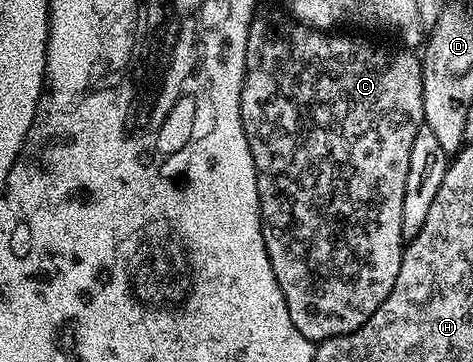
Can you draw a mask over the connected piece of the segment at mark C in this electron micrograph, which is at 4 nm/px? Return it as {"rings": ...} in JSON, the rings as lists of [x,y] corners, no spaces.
{"rings":[[[261,16],[254,17],[249,35],[247,36],[247,56],[245,57],[245,79],[243,80],[243,92],[240,96],[240,122],[243,124],[245,139],[251,152],[251,160],[255,160],[255,176],[257,177],[257,187],[259,188],[259,208],[261,209],[261,231],[263,240],[267,248],[267,256],[271,260],[271,268],[275,272],[275,280],[285,297],[287,312],[291,316],[291,324],[303,332],[313,343],[320,344],[326,342],[328,338],[338,338],[344,334],[354,334],[367,320],[371,320],[373,313],[387,300],[391,288],[395,288],[395,276],[399,276],[399,264],[403,253],[403,192],[407,192],[407,168],[411,164],[411,144],[415,144],[415,136],[425,121],[423,116],[423,80],[421,79],[421,58],[412,49],[400,48],[401,50],[388,50],[385,46],[376,46],[373,42],[368,42],[365,38],[352,38],[345,32],[326,32],[315,30],[311,26],[302,26],[296,20],[289,22],[268,22]]]}

